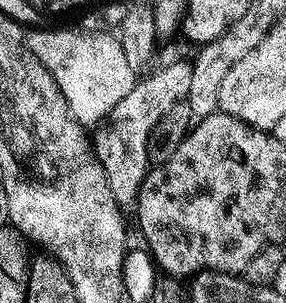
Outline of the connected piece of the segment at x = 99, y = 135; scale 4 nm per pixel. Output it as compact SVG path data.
M190 60L169 62L164 69L159 70L148 81L136 80L125 95L125 99L121 99L121 103L113 107L106 121L94 130L95 156L103 165L103 170L107 172L107 181L111 189L119 189L120 193L126 194L133 178L139 177L139 173L147 176L149 135L153 127L157 127L157 121L161 119L161 115L165 115L165 111L172 109L178 101L186 101L189 95L189 82L192 80L193 71Z

